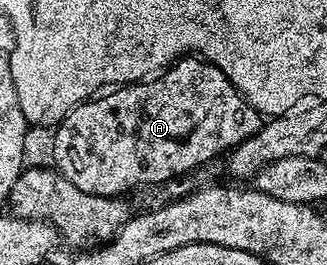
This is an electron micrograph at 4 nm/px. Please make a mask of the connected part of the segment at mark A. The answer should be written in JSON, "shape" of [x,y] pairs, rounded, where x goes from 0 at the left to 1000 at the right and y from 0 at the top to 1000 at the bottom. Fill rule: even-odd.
{"shape":[[[569,208],[517,249],[486,298],[450,298],[315,347],[254,381],[174,475],[165,608],[180,653],[269,736],[358,743],[419,698],[495,698],[602,623],[774,517],[795,483],[795,434],[645,230]]]}

